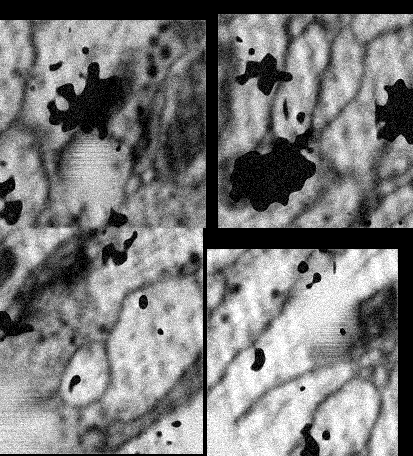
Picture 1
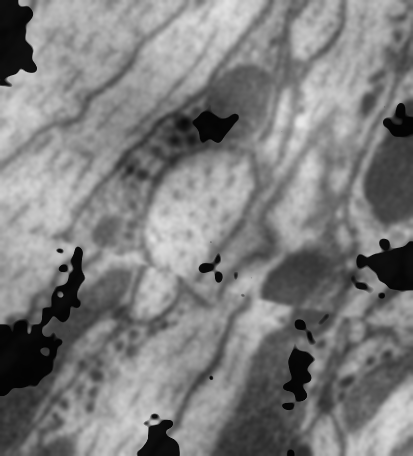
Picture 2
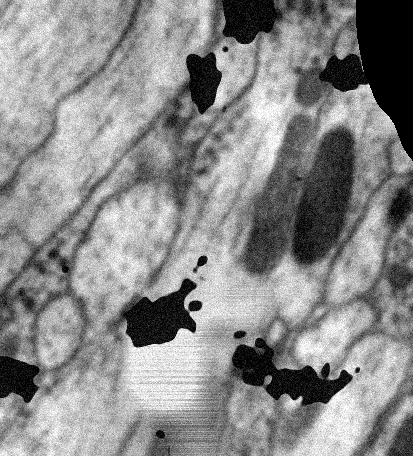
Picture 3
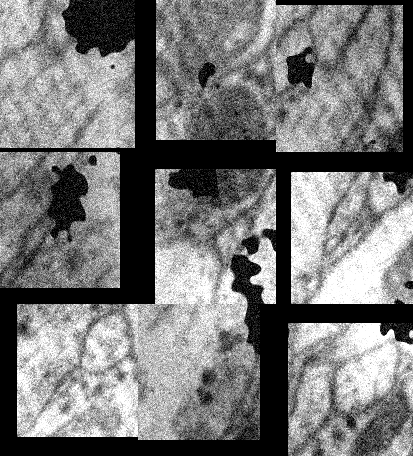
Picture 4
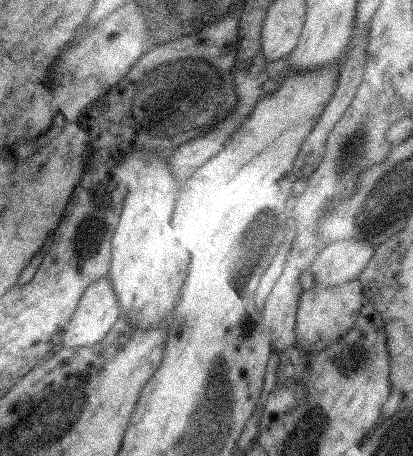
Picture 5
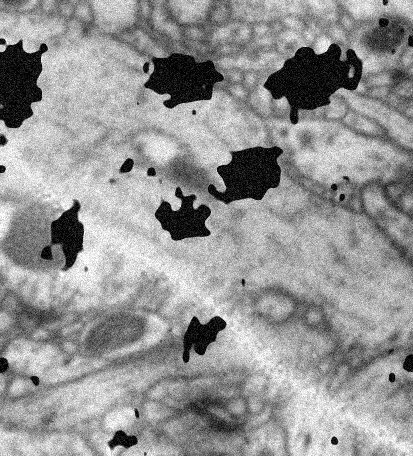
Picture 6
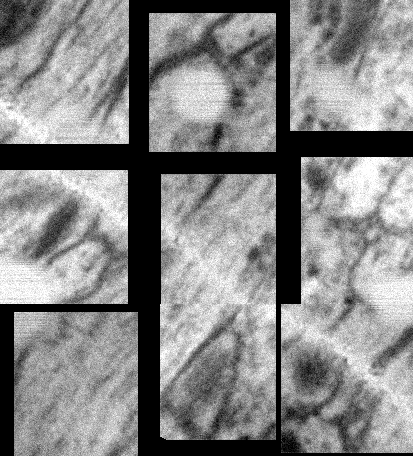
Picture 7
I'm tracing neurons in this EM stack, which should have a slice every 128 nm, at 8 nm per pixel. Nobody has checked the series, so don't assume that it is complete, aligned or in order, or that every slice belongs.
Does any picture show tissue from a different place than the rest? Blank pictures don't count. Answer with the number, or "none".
6

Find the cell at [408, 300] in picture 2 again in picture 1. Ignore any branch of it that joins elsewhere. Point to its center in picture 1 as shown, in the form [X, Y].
[343, 424]

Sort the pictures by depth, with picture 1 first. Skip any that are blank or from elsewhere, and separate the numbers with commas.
1, 4, 5, 2, 3, 7

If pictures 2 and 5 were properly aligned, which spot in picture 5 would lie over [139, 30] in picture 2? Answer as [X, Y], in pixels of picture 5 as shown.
[60, 24]

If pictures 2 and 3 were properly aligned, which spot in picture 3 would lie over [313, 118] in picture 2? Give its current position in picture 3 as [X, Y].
[242, 159]

